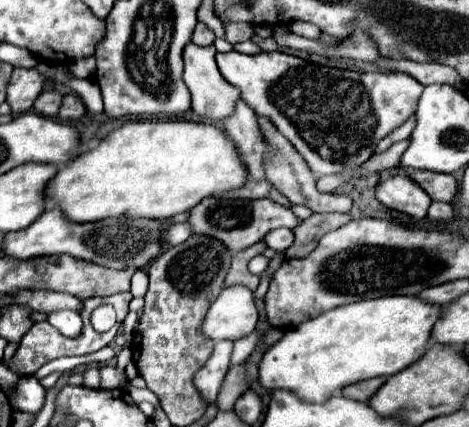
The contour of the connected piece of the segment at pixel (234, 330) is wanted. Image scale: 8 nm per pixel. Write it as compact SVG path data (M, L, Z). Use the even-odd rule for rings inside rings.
M241 284L227 286L219 298L211 304L205 322L203 334L213 342L219 340L239 340L255 330L257 308L253 292Z

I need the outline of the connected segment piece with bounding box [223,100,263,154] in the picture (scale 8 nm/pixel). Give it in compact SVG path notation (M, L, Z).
M237 100L235 112L223 120L223 126L239 146L241 154L251 154L255 150L255 142L263 142L255 112L243 100Z

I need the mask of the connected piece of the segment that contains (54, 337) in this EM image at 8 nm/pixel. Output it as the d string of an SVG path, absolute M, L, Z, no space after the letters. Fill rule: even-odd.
M123 292L123 294L115 294L115 296L109 296L109 298L87 298L83 300L83 308L81 308L81 320L83 320L83 330L77 338L67 338L63 336L59 330L55 330L49 322L37 322L33 324L33 328L21 338L21 344L17 348L17 352L13 354L15 356L15 372L21 374L21 376L31 376L33 372L37 372L43 364L55 360L55 358L61 358L61 356L81 356L81 354L91 354L91 352L97 352L101 350L103 346L109 346L119 330L119 326L123 324L123 318L127 316L129 312L129 302L131 302L131 292ZM101 304L111 304L117 312L117 324L109 330L109 332L95 332L93 326L91 326L91 314L97 306Z

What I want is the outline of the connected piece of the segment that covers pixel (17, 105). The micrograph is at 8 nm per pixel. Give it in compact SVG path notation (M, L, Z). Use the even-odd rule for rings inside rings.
M15 68L7 84L7 104L11 106L13 116L27 112L35 98L43 92L47 78L37 68Z

